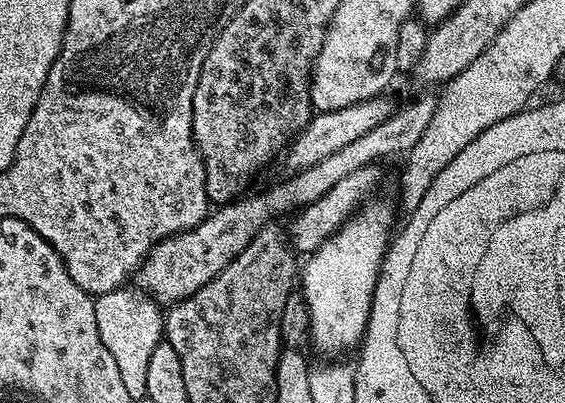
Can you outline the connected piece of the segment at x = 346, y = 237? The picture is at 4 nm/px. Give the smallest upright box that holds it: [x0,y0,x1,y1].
[301,201,396,356]

